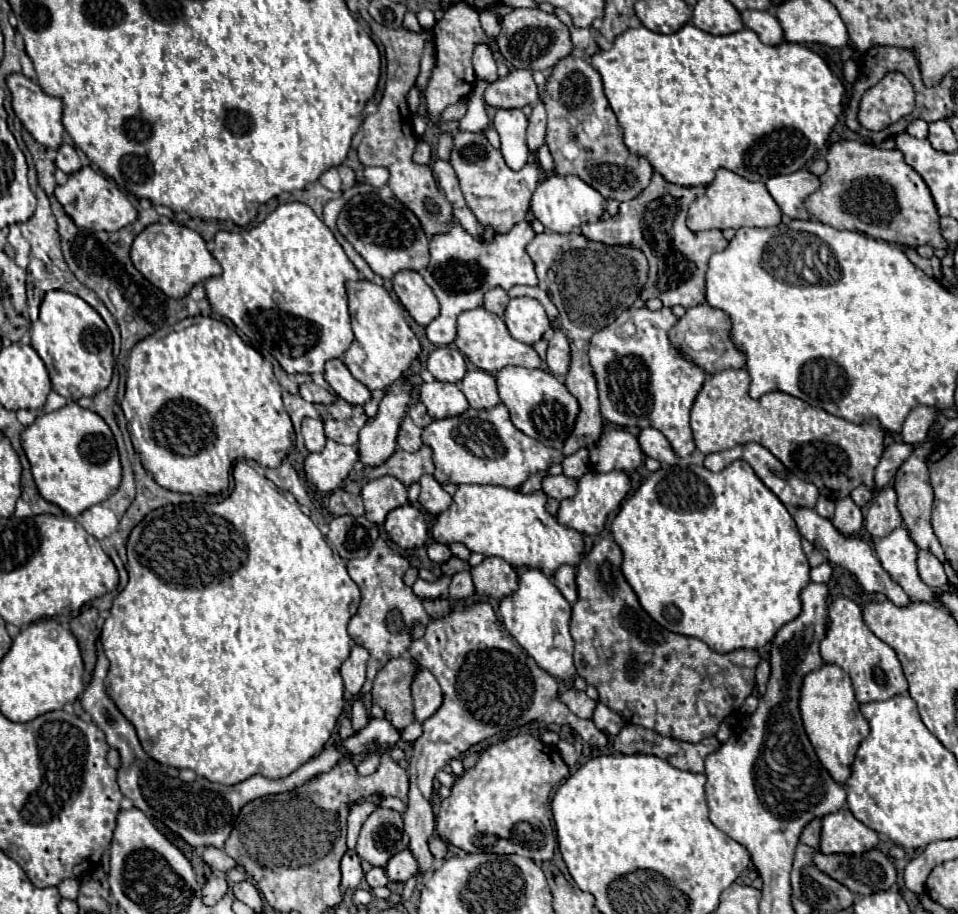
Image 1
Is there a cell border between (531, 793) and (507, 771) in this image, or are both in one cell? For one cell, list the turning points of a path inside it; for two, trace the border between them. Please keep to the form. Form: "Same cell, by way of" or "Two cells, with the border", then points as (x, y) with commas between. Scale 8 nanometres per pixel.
Same cell, by way of (524, 798)

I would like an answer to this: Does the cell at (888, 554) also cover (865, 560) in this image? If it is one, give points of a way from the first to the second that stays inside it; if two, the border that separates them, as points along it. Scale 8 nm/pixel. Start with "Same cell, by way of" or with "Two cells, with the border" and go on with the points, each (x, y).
Two cells, with the border (872, 545), (874, 554), (879, 558), (883, 569), (889, 573), (893, 581), (896, 581), (905, 590), (905, 593), (912, 597), (912, 602)

